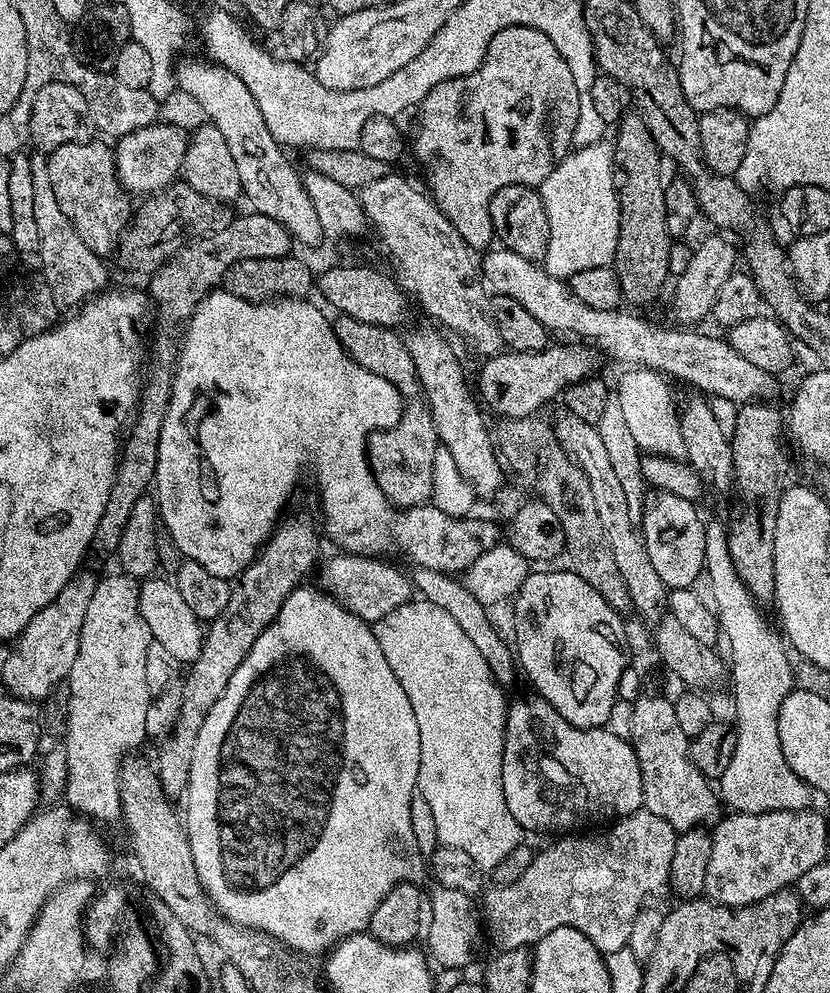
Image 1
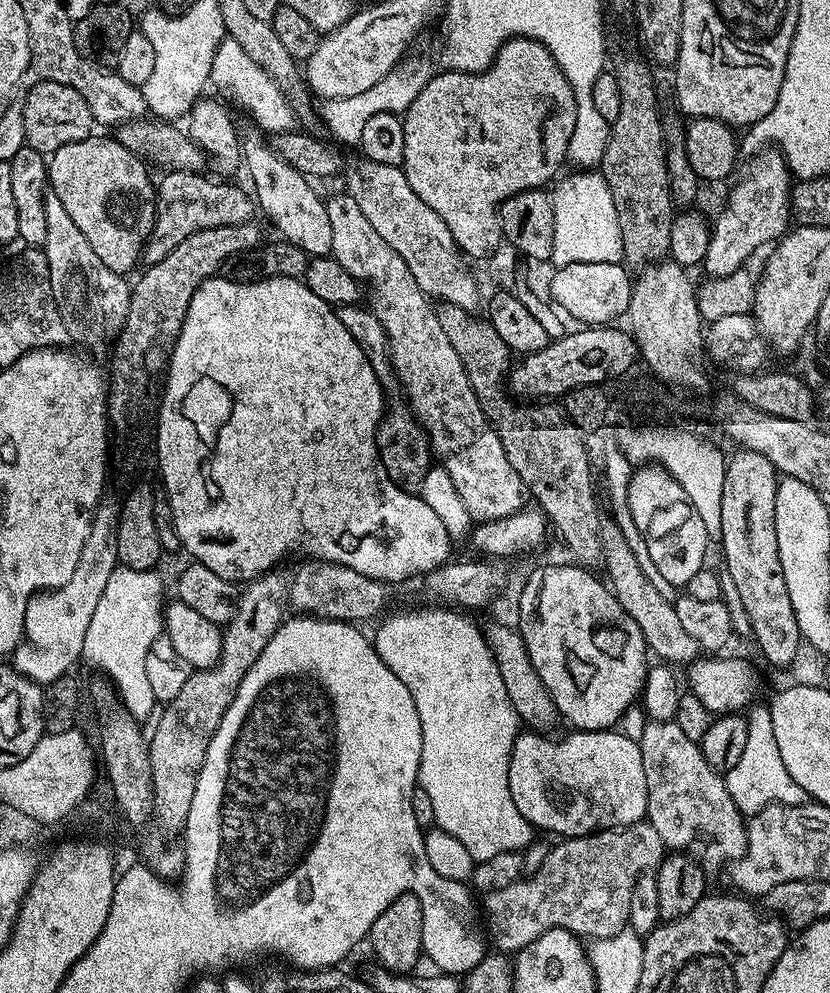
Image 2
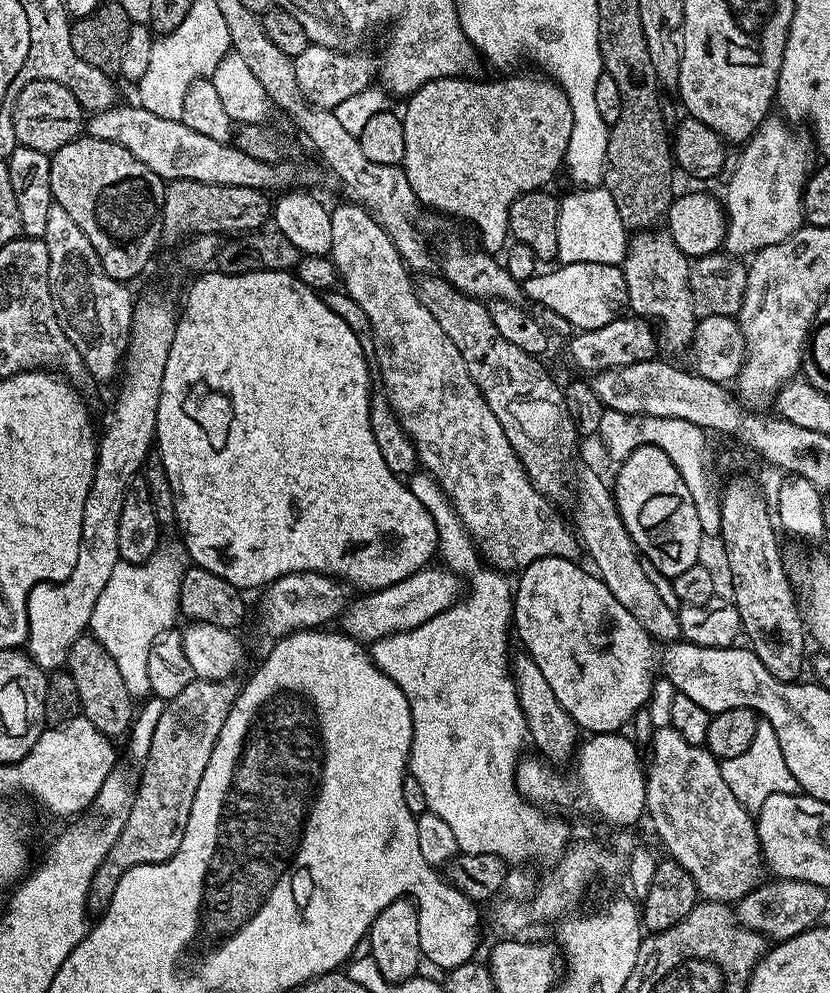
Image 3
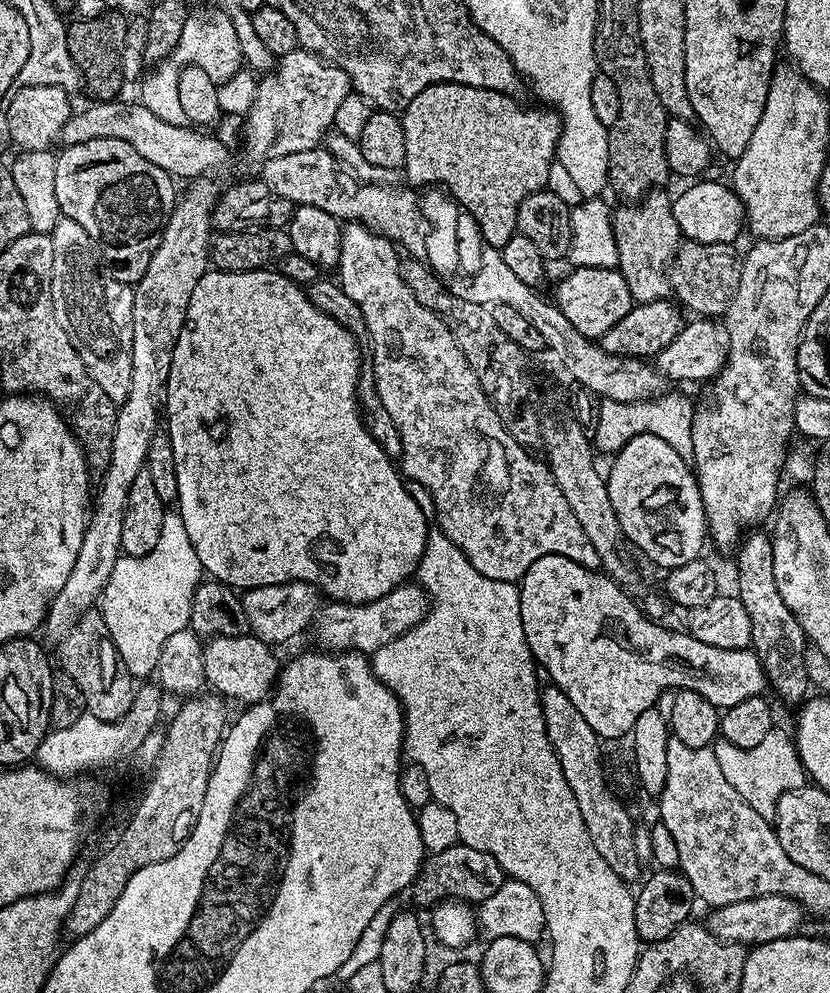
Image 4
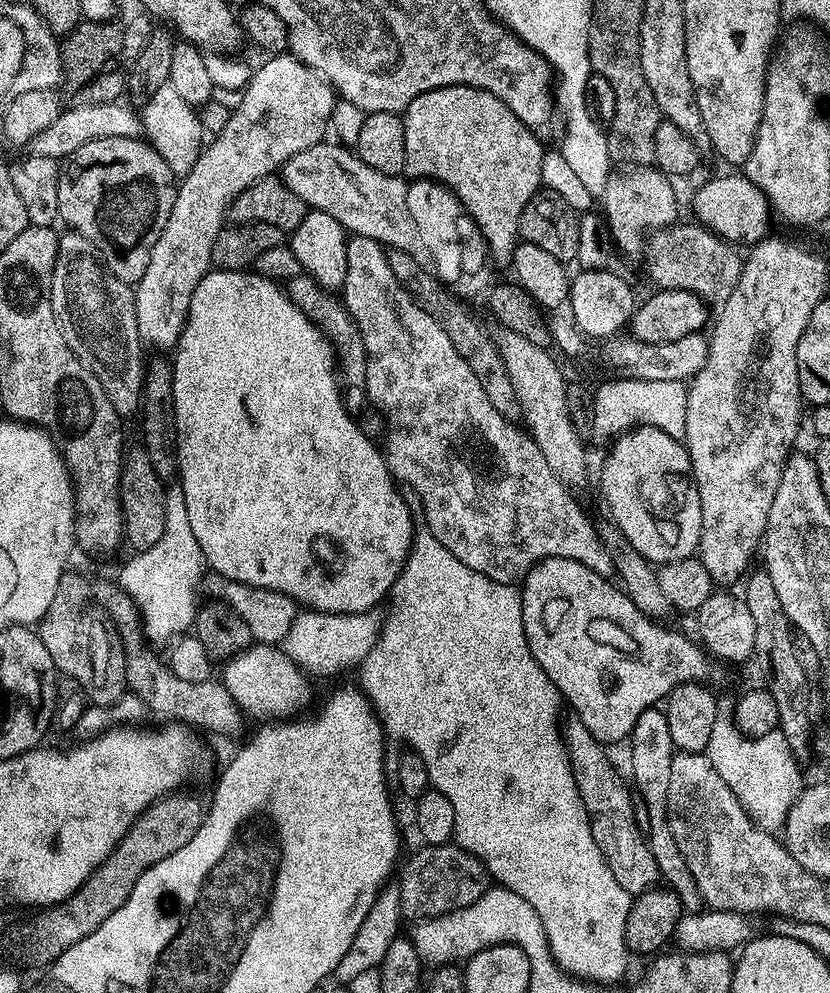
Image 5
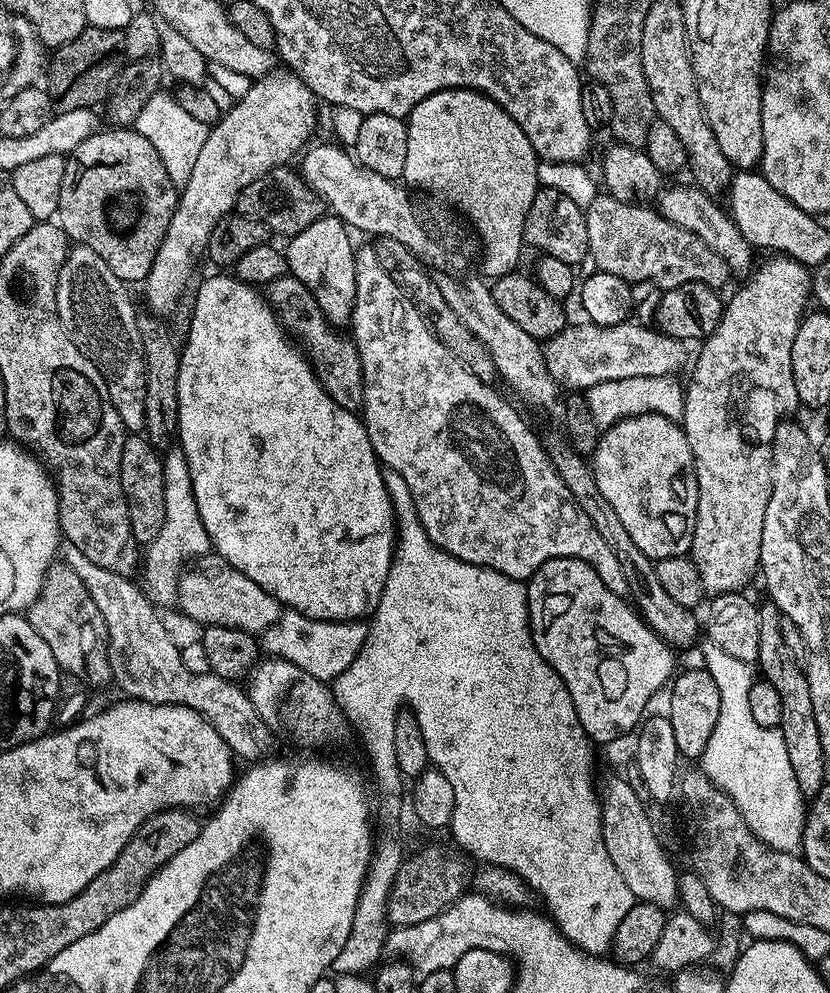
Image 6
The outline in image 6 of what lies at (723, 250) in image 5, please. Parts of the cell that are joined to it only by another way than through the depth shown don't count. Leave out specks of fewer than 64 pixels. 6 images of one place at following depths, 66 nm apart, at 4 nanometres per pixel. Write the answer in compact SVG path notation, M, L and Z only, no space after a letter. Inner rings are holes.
M599 194L594 198L584 213L591 263L596 263L595 267L606 274L618 274L618 278L633 286L639 286L643 280L653 280L660 290L677 288L690 282L702 282L711 288L723 289L723 284L730 279L726 262L718 258L718 254L714 254L714 250L702 242L702 238L690 234L690 230L682 230L682 226L670 222L653 207L644 207L648 206L618 200L609 194Z

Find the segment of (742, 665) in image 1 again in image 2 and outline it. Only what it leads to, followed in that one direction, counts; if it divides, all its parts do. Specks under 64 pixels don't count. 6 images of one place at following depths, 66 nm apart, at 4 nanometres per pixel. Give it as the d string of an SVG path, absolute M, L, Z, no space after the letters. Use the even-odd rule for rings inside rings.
M763 721L762 728L756 726L749 729L746 749L734 767L724 774L725 784L730 792L730 798L738 806L741 815L753 816L765 808L767 804L802 804L807 801L805 791L786 771L782 756L778 751L777 739L774 738L771 721Z

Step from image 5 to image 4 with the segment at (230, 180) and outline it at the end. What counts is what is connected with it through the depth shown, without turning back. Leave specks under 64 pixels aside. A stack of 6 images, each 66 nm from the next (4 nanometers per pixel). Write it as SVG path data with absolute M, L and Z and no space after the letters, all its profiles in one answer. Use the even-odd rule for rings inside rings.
M296 47L290 54L279 57L271 74L259 81L252 108L242 120L242 140L248 156L256 162L279 158L286 154L321 147L329 130L335 125L338 106L352 92L352 82L338 66L329 64L320 56ZM197 178L187 185L188 188L179 193L176 209L170 214L170 218L166 222L166 226L162 230L162 238L158 242L158 250L154 250L154 258L150 258L150 266L146 266L146 274L142 274L142 278L134 285L134 310L132 317L134 318L134 350L132 351L133 366L130 370L130 394L128 400L122 402L116 409L116 425L114 426L114 434L112 435L112 445L110 446L110 458L108 463L102 469L104 477L100 480L100 489L95 489L94 499L90 504L90 515L86 520L84 537L82 538L82 547L78 549L78 558L74 562L74 570L70 570L70 578L66 578L66 586L62 586L62 590L58 590L58 594L53 600L48 603L48 610L42 625L43 631L48 631L53 638L59 638L67 634L70 629L75 626L82 618L84 612L89 611L99 601L100 595L104 592L106 582L110 578L110 570L114 570L114 562L118 562L122 558L120 551L120 543L122 542L122 518L126 514L126 494L130 494L130 485L134 482L134 478L138 478L140 472L145 471L148 462L148 451L150 450L150 438L154 438L154 434L158 431L159 422L162 420L162 405L168 387L168 379L170 378L170 362L174 358L174 346L178 342L178 334L182 334L182 326L186 322L186 310L190 306L190 294L194 294L194 286L198 286L198 278L202 278L204 273L210 268L210 245L214 235L214 227L212 214L215 210L215 204L218 197L218 187L212 178Z

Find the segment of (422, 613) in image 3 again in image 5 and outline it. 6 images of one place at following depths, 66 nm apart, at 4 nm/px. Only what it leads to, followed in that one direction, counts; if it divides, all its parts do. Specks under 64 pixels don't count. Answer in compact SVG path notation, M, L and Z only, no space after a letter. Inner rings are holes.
M300 610L296 613L294 626L282 642L284 653L305 673L316 676L336 676L376 651L376 643L382 629L382 616L379 611L355 612L354 614L334 614Z

